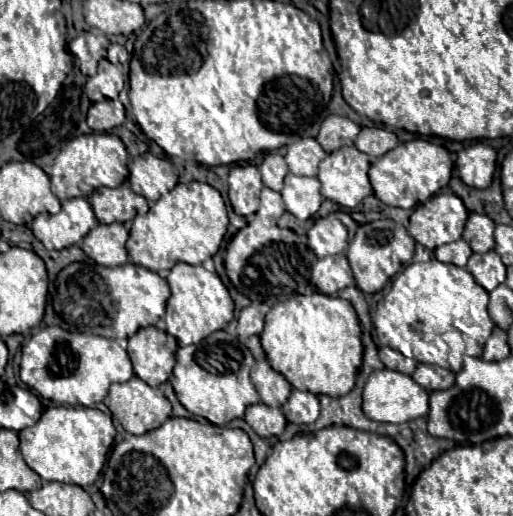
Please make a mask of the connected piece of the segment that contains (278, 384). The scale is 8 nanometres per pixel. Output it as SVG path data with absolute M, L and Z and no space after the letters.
M266 359L254 363L250 377L262 403L280 407L284 405L284 401L288 401L288 393L292 391L292 385L286 381L282 373L276 373Z

